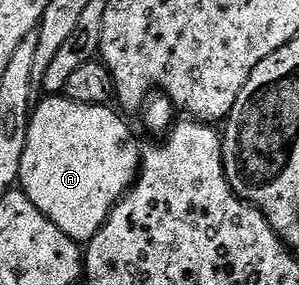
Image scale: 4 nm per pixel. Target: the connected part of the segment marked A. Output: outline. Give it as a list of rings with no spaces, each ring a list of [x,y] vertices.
[[[65,96],[43,99],[39,106],[37,103],[33,107],[30,115],[24,160],[20,160],[20,186],[52,224],[59,226],[75,242],[86,244],[100,232],[116,203],[122,201],[123,194],[134,185],[140,169],[140,146],[138,150],[134,134],[125,122],[127,119],[117,109],[110,110],[109,105],[89,106]]]

